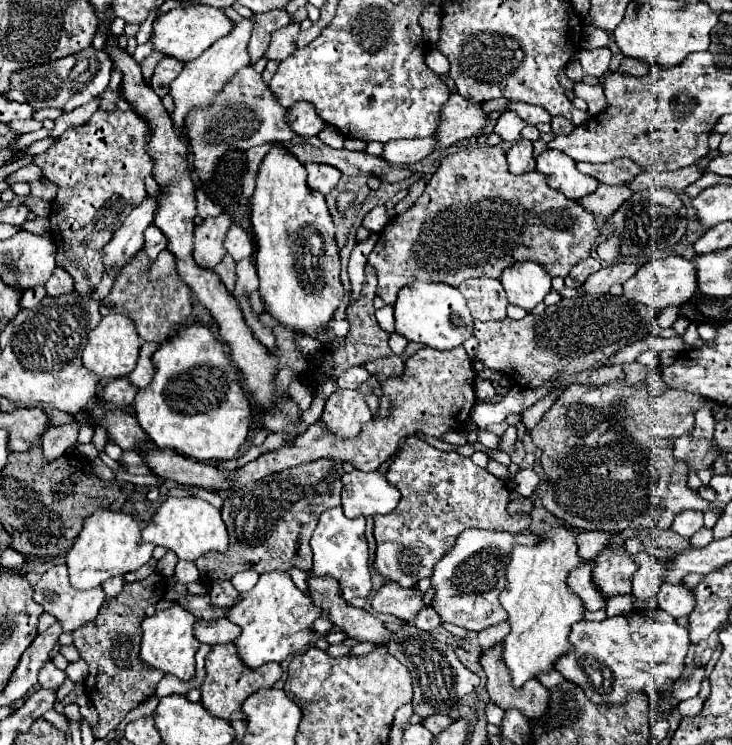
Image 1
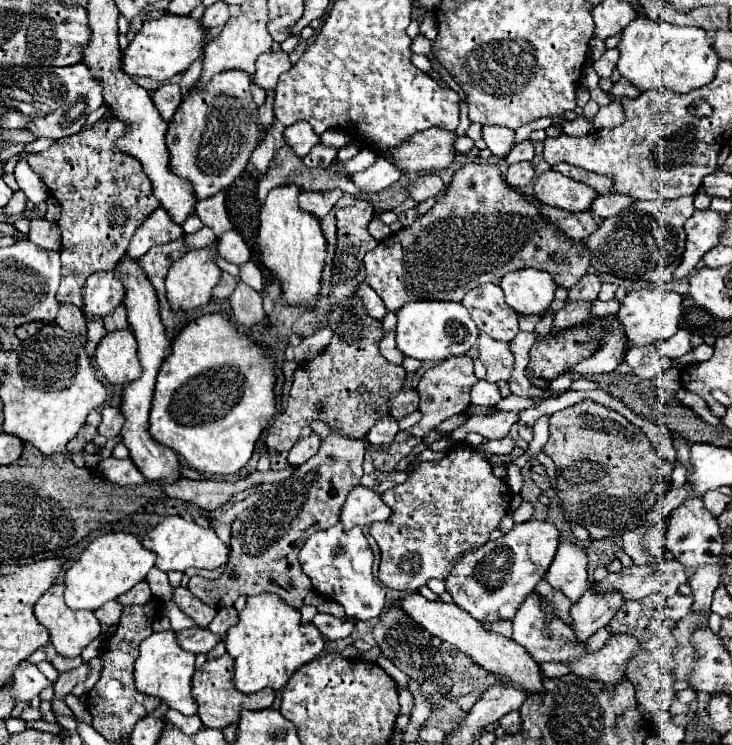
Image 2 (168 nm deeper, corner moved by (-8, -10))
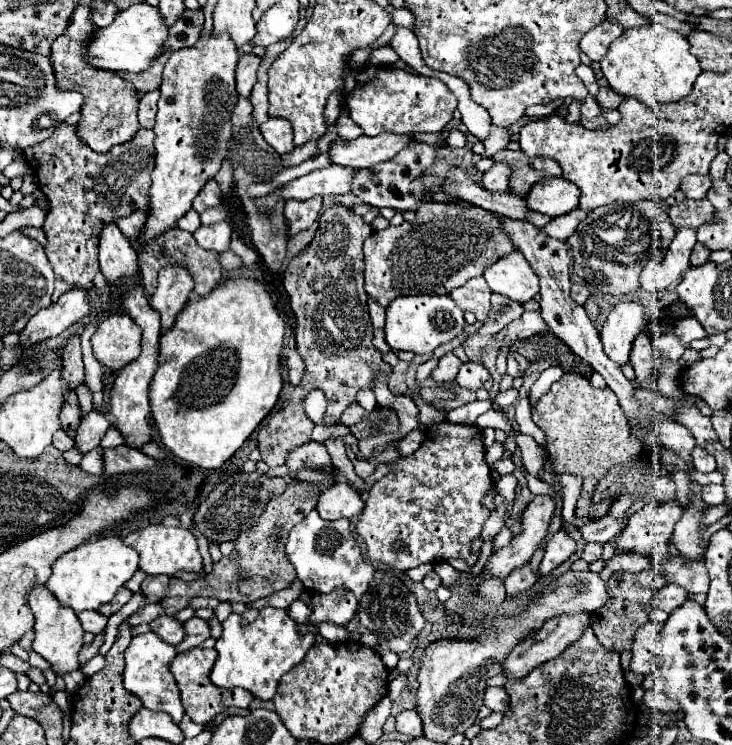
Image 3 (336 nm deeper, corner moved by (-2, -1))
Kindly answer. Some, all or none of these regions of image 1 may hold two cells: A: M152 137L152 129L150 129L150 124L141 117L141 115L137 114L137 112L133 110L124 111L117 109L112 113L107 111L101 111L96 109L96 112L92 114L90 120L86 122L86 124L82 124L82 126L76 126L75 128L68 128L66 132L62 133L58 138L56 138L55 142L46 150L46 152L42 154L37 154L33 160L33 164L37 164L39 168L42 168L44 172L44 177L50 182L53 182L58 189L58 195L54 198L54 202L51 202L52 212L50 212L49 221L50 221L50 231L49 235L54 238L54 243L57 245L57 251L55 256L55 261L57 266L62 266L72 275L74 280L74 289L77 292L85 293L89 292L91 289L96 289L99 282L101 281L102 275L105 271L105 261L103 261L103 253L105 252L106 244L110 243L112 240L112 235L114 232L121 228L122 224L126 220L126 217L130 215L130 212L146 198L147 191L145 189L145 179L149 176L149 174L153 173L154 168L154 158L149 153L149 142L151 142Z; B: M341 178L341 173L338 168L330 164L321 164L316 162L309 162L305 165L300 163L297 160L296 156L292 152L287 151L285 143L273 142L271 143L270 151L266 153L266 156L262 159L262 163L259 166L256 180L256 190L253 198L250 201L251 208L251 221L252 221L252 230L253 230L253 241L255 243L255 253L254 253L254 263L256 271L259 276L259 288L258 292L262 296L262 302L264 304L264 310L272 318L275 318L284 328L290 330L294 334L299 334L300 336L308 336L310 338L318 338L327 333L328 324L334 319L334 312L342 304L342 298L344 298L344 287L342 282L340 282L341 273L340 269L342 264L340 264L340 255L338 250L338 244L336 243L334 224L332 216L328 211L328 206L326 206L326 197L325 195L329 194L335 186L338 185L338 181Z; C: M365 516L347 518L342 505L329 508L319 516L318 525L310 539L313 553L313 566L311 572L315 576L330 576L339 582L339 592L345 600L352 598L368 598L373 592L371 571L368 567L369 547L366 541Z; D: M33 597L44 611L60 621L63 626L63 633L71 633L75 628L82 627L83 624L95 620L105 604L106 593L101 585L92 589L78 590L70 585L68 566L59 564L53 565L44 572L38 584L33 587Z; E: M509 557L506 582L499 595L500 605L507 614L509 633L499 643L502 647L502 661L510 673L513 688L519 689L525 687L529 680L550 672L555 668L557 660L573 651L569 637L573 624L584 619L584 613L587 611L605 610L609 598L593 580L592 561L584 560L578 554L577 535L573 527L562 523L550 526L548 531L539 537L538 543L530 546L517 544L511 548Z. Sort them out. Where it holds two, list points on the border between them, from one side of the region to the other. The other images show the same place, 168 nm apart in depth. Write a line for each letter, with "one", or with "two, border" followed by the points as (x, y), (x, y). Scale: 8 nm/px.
A: one
B: two, border (305, 165), (305, 181), (307, 184), (313, 190), (325, 194)
C: one
D: one
E: two, border (591, 562), (584, 563), (575, 568), (568, 575), (567, 579), (569, 586), (587, 610)

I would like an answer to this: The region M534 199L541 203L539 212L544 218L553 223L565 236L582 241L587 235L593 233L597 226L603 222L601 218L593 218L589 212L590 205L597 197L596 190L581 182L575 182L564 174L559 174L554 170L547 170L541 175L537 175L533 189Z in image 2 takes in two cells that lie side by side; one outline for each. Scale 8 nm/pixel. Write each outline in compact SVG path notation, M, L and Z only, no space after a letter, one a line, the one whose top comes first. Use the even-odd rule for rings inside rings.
M554 170L537 175L533 191L534 199L538 199L541 204L564 210L566 213L589 211L597 197L596 190L591 186L575 182Z
M541 204L539 212L549 223L553 223L561 233L565 233L565 236L578 241L582 241L587 235L593 233L597 226L600 226L600 223L603 222L601 218L593 218L589 211L566 213L564 210Z

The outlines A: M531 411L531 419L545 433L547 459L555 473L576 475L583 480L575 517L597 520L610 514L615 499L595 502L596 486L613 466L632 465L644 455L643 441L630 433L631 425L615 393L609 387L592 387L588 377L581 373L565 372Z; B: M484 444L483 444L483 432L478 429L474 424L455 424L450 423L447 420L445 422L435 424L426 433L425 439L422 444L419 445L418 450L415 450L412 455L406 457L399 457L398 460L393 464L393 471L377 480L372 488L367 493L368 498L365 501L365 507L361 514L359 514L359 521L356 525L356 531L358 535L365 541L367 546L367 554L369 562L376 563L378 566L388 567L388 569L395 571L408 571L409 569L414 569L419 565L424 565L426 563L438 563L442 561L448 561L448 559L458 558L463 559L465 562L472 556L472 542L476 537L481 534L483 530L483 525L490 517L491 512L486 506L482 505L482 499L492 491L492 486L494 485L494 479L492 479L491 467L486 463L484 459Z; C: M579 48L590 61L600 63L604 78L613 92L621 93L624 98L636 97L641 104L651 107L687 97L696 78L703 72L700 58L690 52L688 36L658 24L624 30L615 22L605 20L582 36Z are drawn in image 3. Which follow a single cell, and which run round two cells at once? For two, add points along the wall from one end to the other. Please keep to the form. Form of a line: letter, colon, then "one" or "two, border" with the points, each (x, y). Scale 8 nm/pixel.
A: one
B: one
C: two, border (625, 30), (609, 45), (603, 57), (598, 61)

